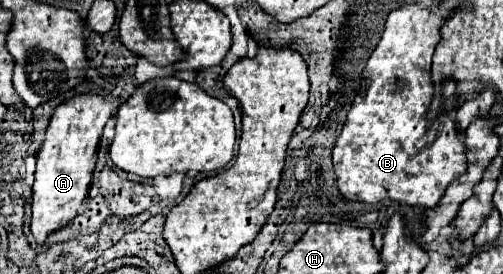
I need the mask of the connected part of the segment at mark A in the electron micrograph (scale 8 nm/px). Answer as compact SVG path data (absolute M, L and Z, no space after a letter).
M80 93L60 103L48 123L46 139L38 151L38 163L34 173L34 197L32 197L32 221L30 229L38 243L44 243L46 235L64 227L74 219L82 199L88 195L92 173L96 167L96 149L106 121L116 113L118 105L126 101L128 93L114 97L98 93Z

